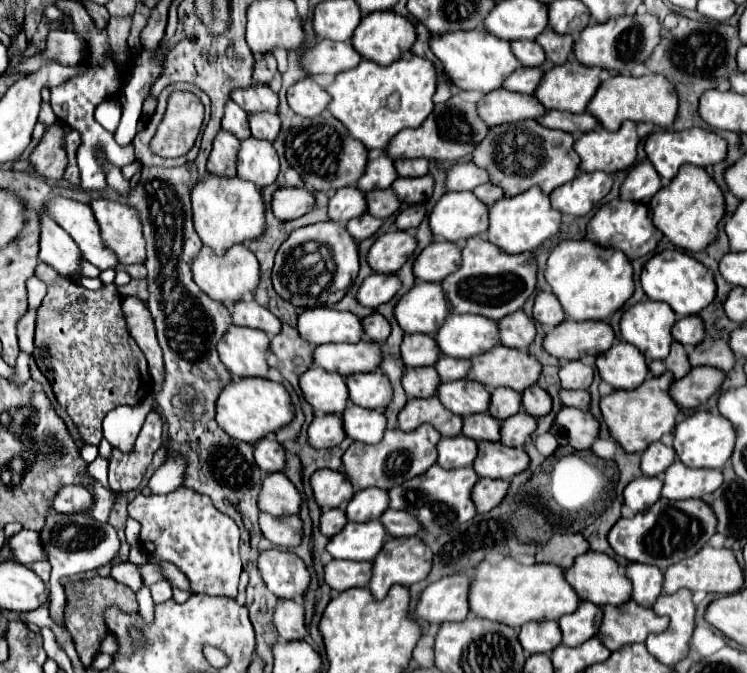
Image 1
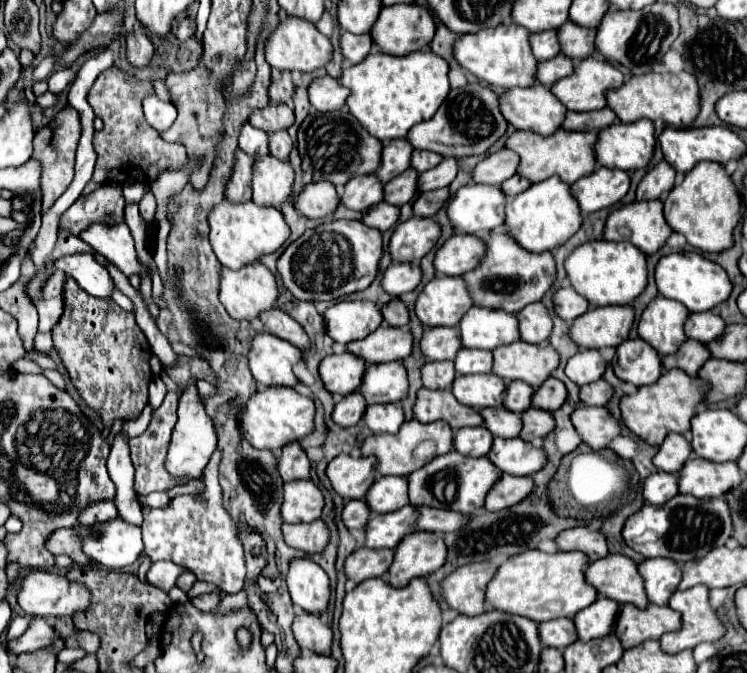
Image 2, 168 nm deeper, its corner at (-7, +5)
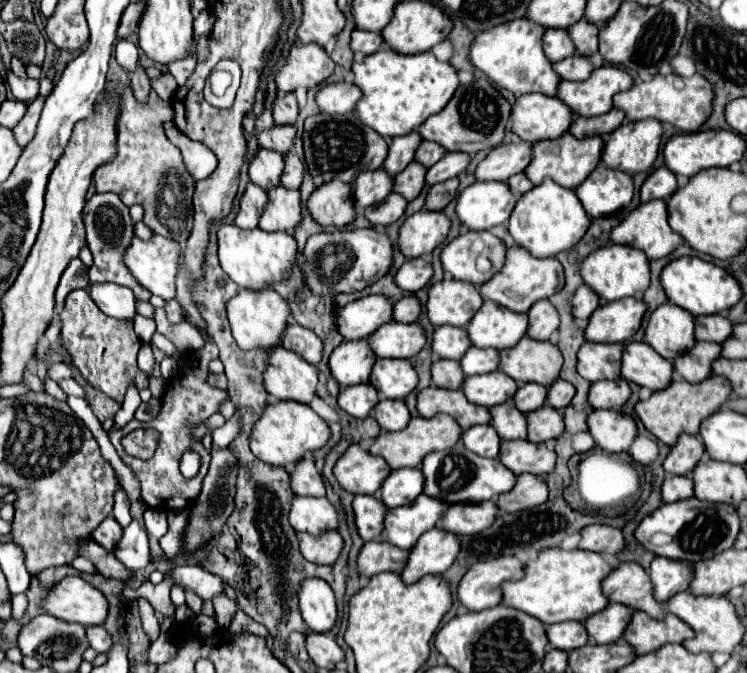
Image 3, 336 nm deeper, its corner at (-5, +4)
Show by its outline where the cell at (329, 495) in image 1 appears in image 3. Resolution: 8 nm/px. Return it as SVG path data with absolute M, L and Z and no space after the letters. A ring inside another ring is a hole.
M355 443L337 461L333 473L341 487L349 493L373 495L381 487L383 479L391 473L391 467L385 463L385 459L371 455L359 443Z

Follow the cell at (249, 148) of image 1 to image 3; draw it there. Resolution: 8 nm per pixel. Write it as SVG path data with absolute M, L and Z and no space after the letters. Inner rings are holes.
M283 185L269 191L267 207L261 215L259 227L263 231L293 233L301 223L301 197L299 191L289 191Z

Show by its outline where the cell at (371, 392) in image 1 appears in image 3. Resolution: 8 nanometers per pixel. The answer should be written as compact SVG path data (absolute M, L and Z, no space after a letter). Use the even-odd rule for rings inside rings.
M377 359L369 383L387 399L405 399L417 387L419 377L407 359Z

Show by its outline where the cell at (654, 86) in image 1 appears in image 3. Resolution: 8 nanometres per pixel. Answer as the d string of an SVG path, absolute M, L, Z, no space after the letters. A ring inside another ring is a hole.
M675 73L667 77L655 75L649 83L635 83L629 91L617 93L613 97L613 105L625 111L629 121L641 121L653 117L657 121L667 121L685 133L693 133L705 123L705 119L713 111L713 87L699 73L695 73L693 77L681 77Z

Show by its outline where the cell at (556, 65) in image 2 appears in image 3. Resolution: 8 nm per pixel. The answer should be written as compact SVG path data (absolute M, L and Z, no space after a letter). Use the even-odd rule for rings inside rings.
M575 53L575 55L571 55L571 57L563 59L563 61L557 61L553 65L553 69L561 75L561 79L583 81L583 79L587 79L591 75L591 71L595 69L595 65L587 57Z

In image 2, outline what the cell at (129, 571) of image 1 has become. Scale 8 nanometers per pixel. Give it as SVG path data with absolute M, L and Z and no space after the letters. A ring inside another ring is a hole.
M153 562L151 568L147 570L147 582L161 588L161 590L169 590L175 586L177 576L183 572L185 568L175 566L173 562Z

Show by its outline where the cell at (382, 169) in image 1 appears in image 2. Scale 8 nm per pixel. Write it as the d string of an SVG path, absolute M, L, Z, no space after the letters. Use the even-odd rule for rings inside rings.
M399 138L395 142L389 142L387 146L383 146L383 156L381 156L381 166L377 168L375 176L387 184L391 178L399 176L401 172L405 172L409 168L409 160L411 160L411 152L413 146L405 140Z

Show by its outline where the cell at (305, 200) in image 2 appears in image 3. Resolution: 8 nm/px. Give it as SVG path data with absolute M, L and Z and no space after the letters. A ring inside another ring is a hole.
M329 181L317 187L307 201L307 209L317 223L337 229L351 225L357 215L351 185L341 181Z

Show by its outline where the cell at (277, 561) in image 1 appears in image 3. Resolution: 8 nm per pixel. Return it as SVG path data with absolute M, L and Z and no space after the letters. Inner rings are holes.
M303 579L299 589L299 607L311 633L327 633L337 621L337 603L333 589L321 579Z

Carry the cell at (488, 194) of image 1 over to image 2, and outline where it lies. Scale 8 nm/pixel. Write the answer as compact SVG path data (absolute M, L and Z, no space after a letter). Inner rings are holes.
M511 176L509 180L505 180L503 184L501 184L501 190L503 190L503 194L507 196L507 198L513 198L513 196L517 196L519 192L523 192L523 190L527 190L531 186L531 182L527 182L525 178L521 178L521 176Z

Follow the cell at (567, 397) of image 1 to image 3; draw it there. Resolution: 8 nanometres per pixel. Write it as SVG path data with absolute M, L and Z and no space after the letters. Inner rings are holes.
M625 379L595 381L589 389L589 403L593 409L621 409L631 397L631 387Z

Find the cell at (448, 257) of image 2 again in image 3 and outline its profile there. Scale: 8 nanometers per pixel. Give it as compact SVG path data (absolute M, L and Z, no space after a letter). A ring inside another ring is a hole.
M469 231L455 237L441 253L443 269L459 281L473 285L487 283L505 263L505 243L489 231ZM487 253L487 269L479 271L477 259Z

